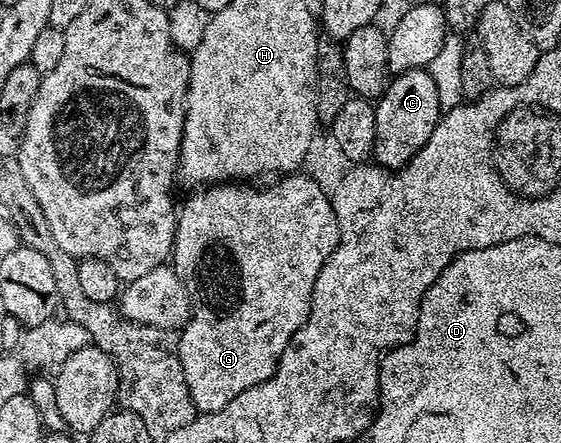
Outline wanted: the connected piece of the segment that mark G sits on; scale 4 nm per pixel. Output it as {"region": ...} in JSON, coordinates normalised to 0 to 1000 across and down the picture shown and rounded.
{"region":[[[537,386],[503,397],[488,409],[494,409],[488,418],[472,418],[467,427],[456,427],[451,420],[456,415],[451,413],[389,413],[353,424],[349,431],[339,433],[344,438],[332,449],[330,465],[321,465],[316,485],[316,519],[308,533],[305,600],[330,648],[339,657],[348,657],[348,686],[342,691],[337,725],[319,752],[323,763],[319,810],[326,819],[326,847],[333,856],[337,889],[353,935],[390,928],[398,919],[405,919],[405,910],[412,901],[419,901],[419,892],[483,856],[483,847],[494,835],[494,822],[512,783],[512,774],[519,774],[526,747],[533,747],[533,738],[540,738],[540,729],[551,718],[561,630],[569,621],[576,594],[583,594],[583,585],[604,549],[604,503],[585,433],[574,429],[560,404]]]}

